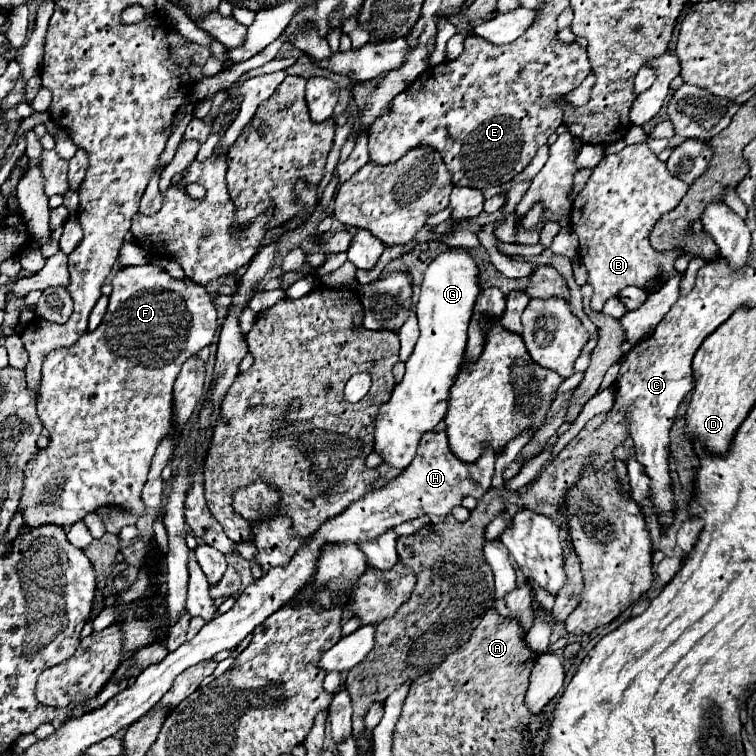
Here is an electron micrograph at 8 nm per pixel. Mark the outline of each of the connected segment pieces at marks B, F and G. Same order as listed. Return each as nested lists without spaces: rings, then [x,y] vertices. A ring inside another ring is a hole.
[[[646,142],[626,146],[622,152],[614,156],[604,156],[598,166],[592,168],[592,174],[580,194],[574,202],[582,202],[582,206],[574,206],[570,212],[570,226],[578,234],[580,240],[580,258],[588,270],[588,284],[594,286],[592,296],[592,310],[602,312],[608,298],[618,296],[628,286],[646,288],[650,282],[666,282],[672,276],[684,276],[676,270],[676,260],[684,256],[682,248],[674,248],[672,252],[658,252],[650,246],[648,234],[654,228],[656,220],[672,212],[680,204],[680,192],[686,192],[688,184],[678,180],[676,176],[670,176],[666,164],[658,160],[658,154],[654,154]]]
[[[146,264],[146,266],[126,266],[120,268],[116,272],[116,276],[112,278],[112,294],[110,294],[110,304],[106,310],[104,320],[100,322],[100,326],[94,332],[84,334],[74,348],[68,350],[56,350],[50,352],[44,360],[42,366],[42,392],[38,396],[38,416],[44,424],[44,428],[50,432],[50,446],[40,450],[30,462],[28,468],[24,472],[24,490],[22,490],[22,500],[20,500],[20,508],[24,510],[24,526],[26,528],[34,528],[34,526],[42,526],[42,524],[58,524],[58,526],[70,526],[78,520],[82,520],[86,514],[98,510],[100,506],[110,506],[110,504],[118,504],[124,506],[128,510],[132,510],[134,514],[144,514],[146,506],[140,498],[142,486],[146,484],[146,476],[150,470],[150,462],[154,456],[154,450],[158,446],[158,442],[170,432],[170,418],[172,418],[172,386],[174,380],[184,364],[186,358],[194,356],[200,348],[208,346],[214,338],[214,330],[216,330],[216,308],[212,304],[212,296],[206,292],[204,286],[192,282],[190,278],[172,278],[168,272],[164,272],[158,266]]]
[[[464,250],[444,252],[430,262],[416,304],[420,338],[406,360],[404,378],[394,386],[390,398],[380,404],[374,422],[374,452],[384,458],[384,464],[404,468],[404,452],[416,452],[422,432],[432,430],[444,418],[448,388],[464,358],[466,330],[478,292],[478,266]]]

